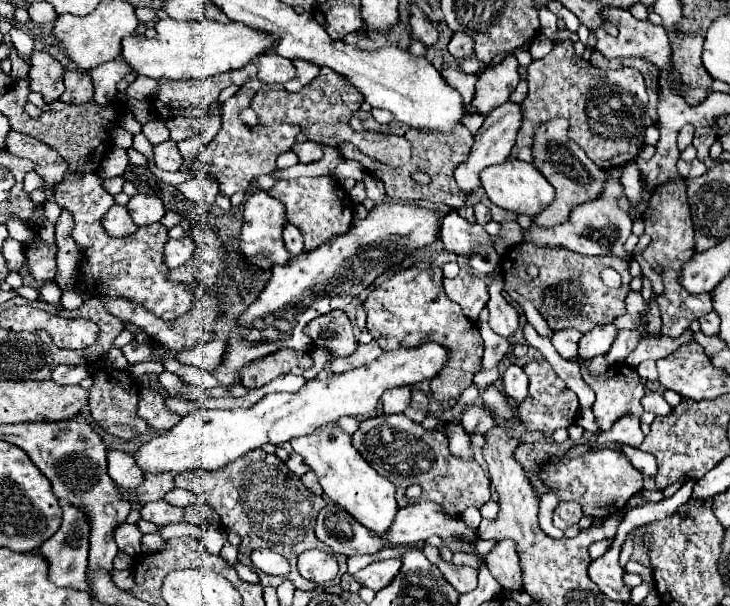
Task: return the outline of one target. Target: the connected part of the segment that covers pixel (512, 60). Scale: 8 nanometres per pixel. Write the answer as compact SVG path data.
M507 54L507 58L499 66L487 66L483 74L479 74L479 80L475 84L475 96L471 100L471 108L477 114L487 116L491 110L507 102L513 88L519 82L519 64L513 54Z

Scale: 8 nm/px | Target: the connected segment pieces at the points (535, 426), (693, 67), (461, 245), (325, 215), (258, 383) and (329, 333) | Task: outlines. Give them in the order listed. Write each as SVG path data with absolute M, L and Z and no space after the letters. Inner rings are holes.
M547 360L541 362L527 362L523 366L525 374L529 376L529 396L517 406L517 418L525 426L525 430L541 432L545 436L551 436L557 428L567 428L575 422L579 412L579 400L575 392L571 392L565 382L555 374L551 364Z
M669 32L671 48L673 48L673 66L681 74L681 80L687 86L707 88L713 78L707 74L701 52L703 52L703 36L695 32Z
M455 212L443 216L439 240L443 242L447 252L453 252L457 256L469 256L469 248L473 248L473 244L491 246L491 236L483 230L483 226L469 224L467 220L461 220Z
M329 176L279 180L275 188L269 190L269 196L277 198L285 206L287 220L301 230L305 238L305 248L303 248L305 252L319 248L323 242L327 242L333 236L346 234L352 224L353 208L350 204L344 204L345 200L341 200L343 190Z
M275 352L273 356L265 356L265 360L257 360L257 364L245 368L245 372L241 372L241 384L245 388L261 388L277 376L301 374L311 366L313 358L307 352Z
M333 310L311 320L305 326L305 334L315 346L331 352L331 356L351 356L357 348L353 326L343 310Z

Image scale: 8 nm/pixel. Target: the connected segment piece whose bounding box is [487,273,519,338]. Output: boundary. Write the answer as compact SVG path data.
M500 273L499 278L489 285L490 300L487 304L489 308L489 326L495 334L507 338L513 336L515 330L519 328L519 312L505 302L502 291L504 289L505 280Z

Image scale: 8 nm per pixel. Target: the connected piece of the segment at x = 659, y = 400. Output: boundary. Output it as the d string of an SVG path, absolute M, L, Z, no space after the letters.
M647 392L641 400L643 410L653 412L655 416L667 416L671 412L671 406L665 402L665 398L659 392Z

